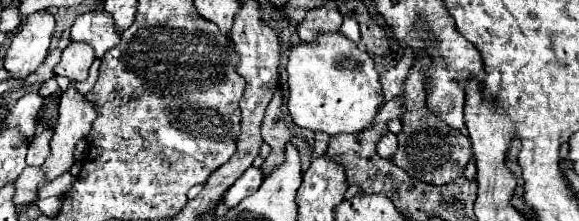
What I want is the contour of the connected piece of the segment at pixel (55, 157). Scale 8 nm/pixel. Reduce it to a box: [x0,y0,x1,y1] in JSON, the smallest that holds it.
[40,86,96,186]

